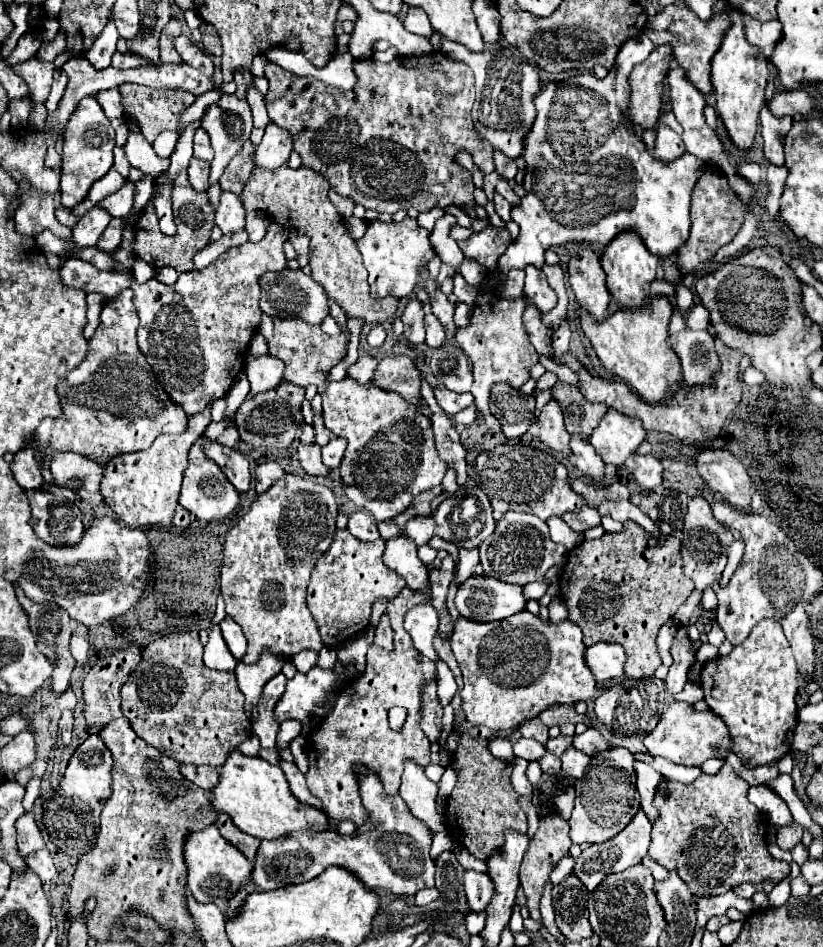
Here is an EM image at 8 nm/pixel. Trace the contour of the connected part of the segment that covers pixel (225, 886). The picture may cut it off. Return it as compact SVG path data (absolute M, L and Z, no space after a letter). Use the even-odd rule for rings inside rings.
M216 826L192 832L186 838L186 866L188 866L188 888L194 900L202 904L208 902L224 904L240 890L240 886L246 880L252 882L252 870L254 870L254 864L248 862L248 858L238 848L222 840L222 834L218 832Z

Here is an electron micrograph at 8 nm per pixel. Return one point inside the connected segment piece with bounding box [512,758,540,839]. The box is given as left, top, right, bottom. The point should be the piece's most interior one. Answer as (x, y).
(525, 790)

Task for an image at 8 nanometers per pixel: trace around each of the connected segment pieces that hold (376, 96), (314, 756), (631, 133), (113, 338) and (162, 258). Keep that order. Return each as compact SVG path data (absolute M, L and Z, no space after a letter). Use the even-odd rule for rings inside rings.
M436 52L418 58L422 60L420 80L420 70L410 66L410 62L406 60L408 58L402 56L394 58L388 64L376 62L372 58L356 60L354 70L358 82L348 92L324 86L320 82L310 82L304 88L296 88L296 76L270 62L266 66L270 88L264 96L268 116L274 124L292 134L294 150L300 154L302 166L322 174L340 196L352 198L364 208L388 214L394 214L400 208L416 208L418 212L428 212L434 206L458 206L466 208L470 220L476 222L480 218L476 216L476 202L472 196L472 174L456 162L458 152L468 152L474 158L474 164L484 174L494 172L494 148L486 144L486 140L478 140L478 134L474 132L474 122L470 118L470 110L474 104L474 76L470 68L466 68L466 64L446 60L446 56Z
M406 586L388 604L386 612L390 616L392 630L394 630L394 650L384 652L378 644L370 646L366 670L362 672L362 676L358 676L356 680L352 680L350 684L346 684L342 688L342 692L336 698L334 708L328 712L328 716L316 726L316 730L308 738L308 760L310 760L310 768L306 772L308 790L312 796L316 796L322 802L322 808L328 812L328 816L332 820L338 820L338 822L352 820L358 828L368 822L370 814L364 808L362 798L360 798L360 784L358 784L356 766L366 766L366 768L370 768L370 772L376 772L376 776L380 778L380 782L384 786L386 796L396 796L398 788L400 788L400 776L402 776L402 768L404 768L406 760L414 760L422 768L426 768L430 764L430 740L422 732L420 720L422 720L422 688L436 680L436 662L432 662L426 656L420 656L420 652L414 650L412 638L410 638L410 634L404 632L404 626L402 626L404 614L420 604L424 598L426 598L424 594L414 592ZM392 706L402 706L408 710L408 718L406 718L402 730L392 730L388 724L388 708L392 708Z
M642 34L622 46L616 68L610 70L604 80L598 80L590 74L574 76L564 82L548 82L534 96L536 120L524 138L522 154L526 162L524 190L528 194L522 198L520 206L512 208L512 220L520 224L520 236L498 258L498 268L484 278L482 288L498 288L500 284L504 284L506 274L512 268L526 268L534 262L542 264L548 246L562 246L568 242L596 242L606 246L622 230L634 230L652 254L672 256L686 240L690 230L690 192L696 180L702 176L704 164L690 152L682 154L674 162L660 162L650 154L628 116L628 76L634 64L644 62L652 50L654 44L648 40L648 36Z
M126 288L116 300L102 308L102 322L90 338L86 360L58 384L64 408L64 420L46 418L34 432L34 442L16 452L12 472L26 490L38 490L44 484L42 468L50 470L48 452L78 452L106 464L110 458L148 448L160 434L184 434L188 414L170 396L154 376L146 356L136 342L138 314L132 304L132 292ZM36 448L44 448L44 460L38 462Z
M186 172L182 176L178 176L174 180L174 192L172 192L172 208L174 208L174 220L176 220L176 234L174 236L166 236L160 226L158 226L158 218L154 216L154 212L146 210L142 220L138 220L138 224L134 226L136 232L136 254L146 260L148 264L152 264L154 268L164 268L164 266L172 266L178 272L184 270L194 270L192 264L192 256L196 250L202 250L204 246L208 246L210 242L210 232L214 228L214 206L208 202L206 192L196 192L190 182Z

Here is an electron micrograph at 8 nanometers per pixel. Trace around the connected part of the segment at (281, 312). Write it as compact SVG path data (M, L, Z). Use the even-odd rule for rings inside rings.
M286 270L286 272L268 272L262 276L262 296L260 308L264 314L280 320L298 318L310 326L320 326L322 320L328 316L328 296L324 288L312 280L312 276L304 274L302 270Z

